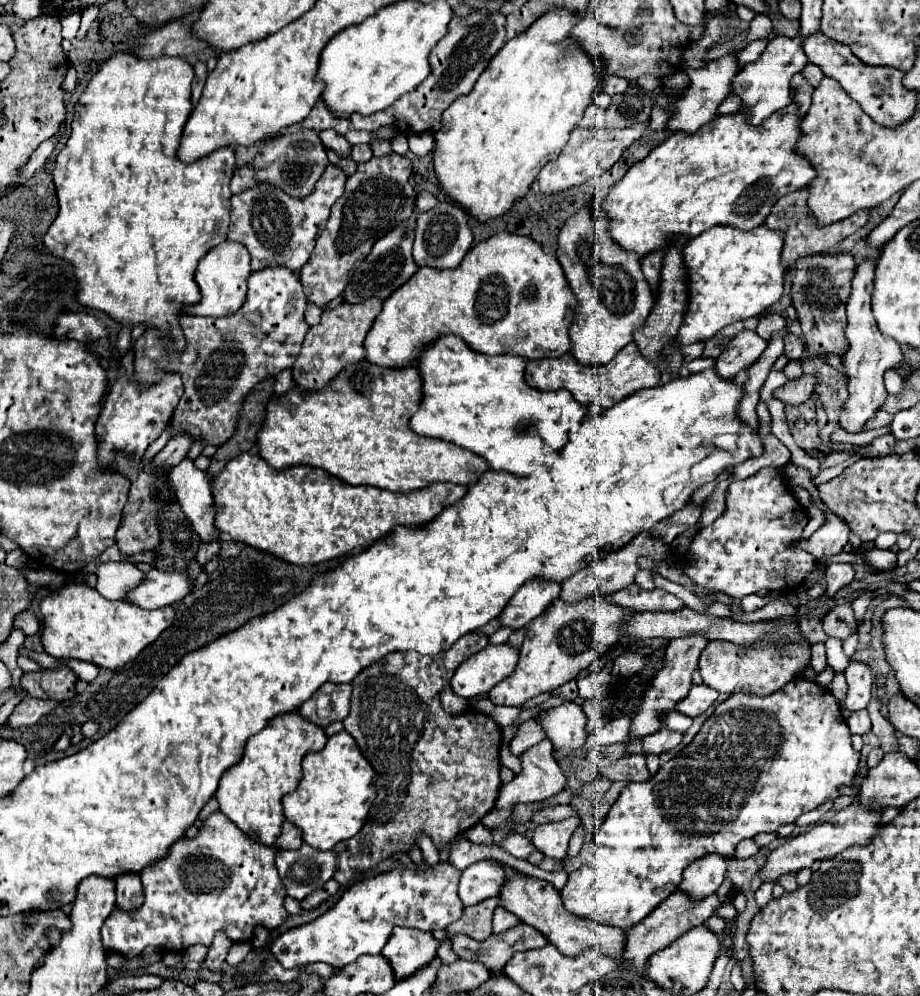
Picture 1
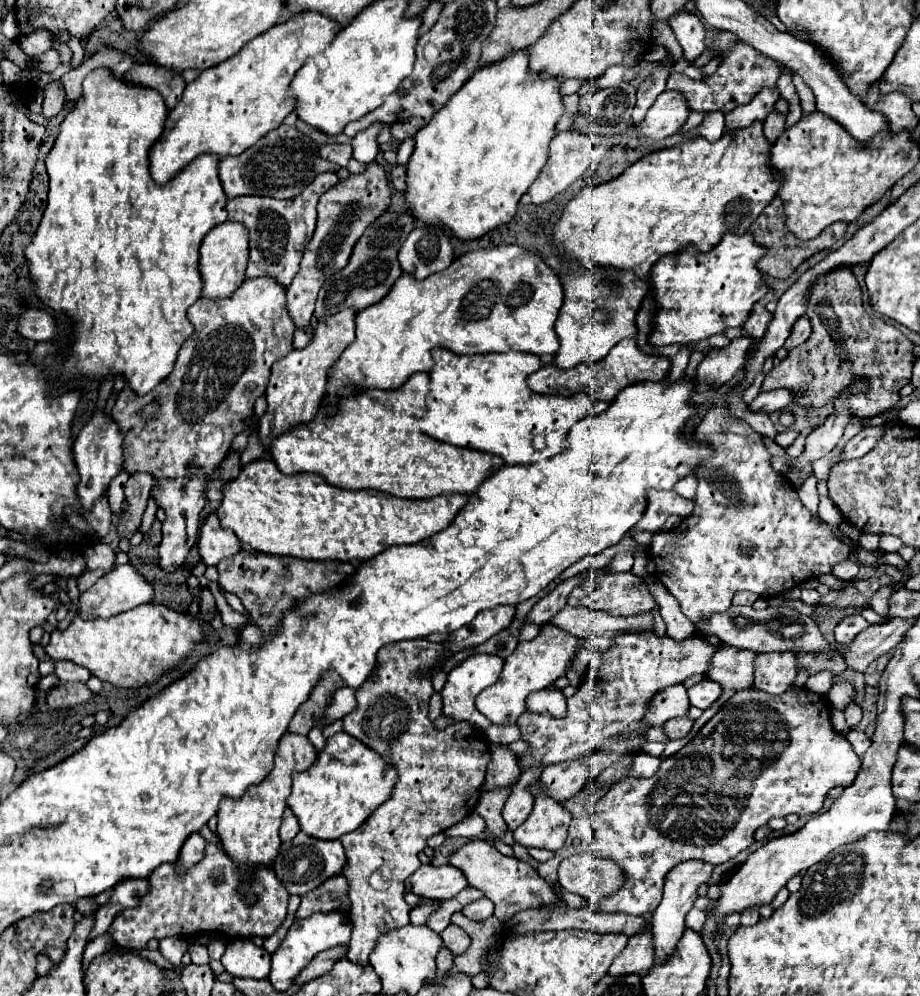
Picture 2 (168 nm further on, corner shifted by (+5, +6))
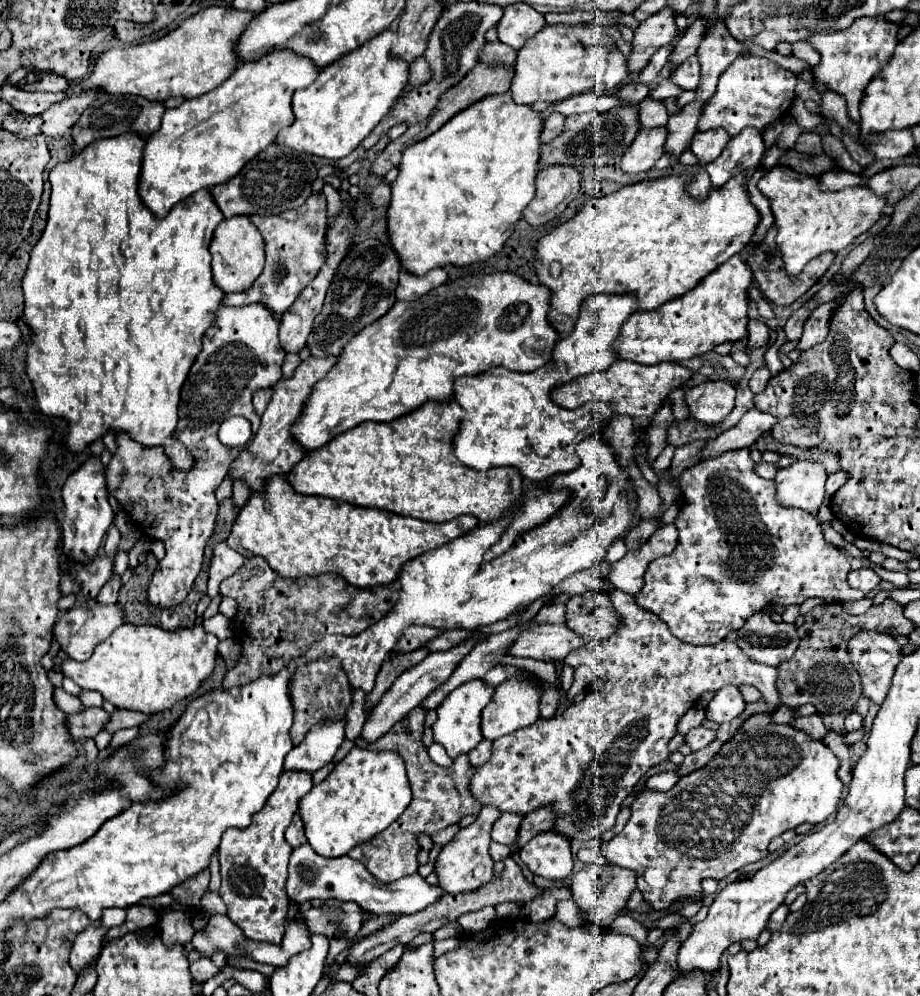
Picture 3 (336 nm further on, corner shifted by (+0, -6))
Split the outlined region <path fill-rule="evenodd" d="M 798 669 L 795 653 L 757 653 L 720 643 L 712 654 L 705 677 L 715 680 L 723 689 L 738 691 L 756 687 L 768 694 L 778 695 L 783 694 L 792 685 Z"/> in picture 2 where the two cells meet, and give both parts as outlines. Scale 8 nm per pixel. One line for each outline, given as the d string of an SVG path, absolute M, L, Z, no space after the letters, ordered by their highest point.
M720 643L716 651L712 654L705 677L709 680L715 680L723 689L738 691L753 688L755 660L758 655L759 653L757 652L740 650L739 648L733 648L733 646Z
M759 653L755 660L754 687L768 694L783 694L794 682L798 669L795 653Z

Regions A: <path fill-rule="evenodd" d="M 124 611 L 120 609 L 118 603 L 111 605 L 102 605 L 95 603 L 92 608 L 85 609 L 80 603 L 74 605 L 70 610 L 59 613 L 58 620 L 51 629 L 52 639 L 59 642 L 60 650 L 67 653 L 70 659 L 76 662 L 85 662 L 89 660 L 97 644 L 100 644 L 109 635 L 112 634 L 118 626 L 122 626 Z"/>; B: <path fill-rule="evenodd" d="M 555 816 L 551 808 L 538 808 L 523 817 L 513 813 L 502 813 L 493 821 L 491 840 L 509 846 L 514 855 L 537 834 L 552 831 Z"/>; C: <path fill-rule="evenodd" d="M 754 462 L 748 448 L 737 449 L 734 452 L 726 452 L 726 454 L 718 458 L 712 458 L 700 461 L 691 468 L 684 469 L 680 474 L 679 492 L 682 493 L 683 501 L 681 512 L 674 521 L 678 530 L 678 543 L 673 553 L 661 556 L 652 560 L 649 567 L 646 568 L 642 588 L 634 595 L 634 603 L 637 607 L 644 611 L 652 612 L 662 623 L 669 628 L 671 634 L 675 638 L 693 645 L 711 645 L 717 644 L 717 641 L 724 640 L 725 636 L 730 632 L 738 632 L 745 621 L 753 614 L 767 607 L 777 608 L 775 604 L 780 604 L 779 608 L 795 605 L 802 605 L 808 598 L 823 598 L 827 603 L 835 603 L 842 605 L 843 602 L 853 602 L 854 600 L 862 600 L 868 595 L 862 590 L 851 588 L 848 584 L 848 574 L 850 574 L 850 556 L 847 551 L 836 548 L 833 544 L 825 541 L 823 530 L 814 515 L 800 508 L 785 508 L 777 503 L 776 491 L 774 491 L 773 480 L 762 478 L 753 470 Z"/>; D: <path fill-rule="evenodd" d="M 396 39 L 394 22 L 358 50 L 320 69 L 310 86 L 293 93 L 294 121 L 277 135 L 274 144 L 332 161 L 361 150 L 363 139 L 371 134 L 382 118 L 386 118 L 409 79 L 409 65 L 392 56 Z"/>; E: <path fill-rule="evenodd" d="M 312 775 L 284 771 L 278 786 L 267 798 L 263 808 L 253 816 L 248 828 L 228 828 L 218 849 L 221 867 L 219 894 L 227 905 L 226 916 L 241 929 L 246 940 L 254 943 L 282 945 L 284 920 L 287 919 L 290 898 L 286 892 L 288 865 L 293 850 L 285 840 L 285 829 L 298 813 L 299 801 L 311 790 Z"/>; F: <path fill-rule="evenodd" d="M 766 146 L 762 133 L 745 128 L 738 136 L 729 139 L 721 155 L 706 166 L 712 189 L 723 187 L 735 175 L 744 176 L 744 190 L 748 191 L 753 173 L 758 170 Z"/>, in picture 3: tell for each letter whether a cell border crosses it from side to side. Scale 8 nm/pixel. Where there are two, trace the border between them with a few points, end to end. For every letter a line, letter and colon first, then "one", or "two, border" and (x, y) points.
A: one
B: two, border (523, 817), (518, 825), (515, 836), (515, 845), (518, 848)
C: one
D: one
E: one
F: one

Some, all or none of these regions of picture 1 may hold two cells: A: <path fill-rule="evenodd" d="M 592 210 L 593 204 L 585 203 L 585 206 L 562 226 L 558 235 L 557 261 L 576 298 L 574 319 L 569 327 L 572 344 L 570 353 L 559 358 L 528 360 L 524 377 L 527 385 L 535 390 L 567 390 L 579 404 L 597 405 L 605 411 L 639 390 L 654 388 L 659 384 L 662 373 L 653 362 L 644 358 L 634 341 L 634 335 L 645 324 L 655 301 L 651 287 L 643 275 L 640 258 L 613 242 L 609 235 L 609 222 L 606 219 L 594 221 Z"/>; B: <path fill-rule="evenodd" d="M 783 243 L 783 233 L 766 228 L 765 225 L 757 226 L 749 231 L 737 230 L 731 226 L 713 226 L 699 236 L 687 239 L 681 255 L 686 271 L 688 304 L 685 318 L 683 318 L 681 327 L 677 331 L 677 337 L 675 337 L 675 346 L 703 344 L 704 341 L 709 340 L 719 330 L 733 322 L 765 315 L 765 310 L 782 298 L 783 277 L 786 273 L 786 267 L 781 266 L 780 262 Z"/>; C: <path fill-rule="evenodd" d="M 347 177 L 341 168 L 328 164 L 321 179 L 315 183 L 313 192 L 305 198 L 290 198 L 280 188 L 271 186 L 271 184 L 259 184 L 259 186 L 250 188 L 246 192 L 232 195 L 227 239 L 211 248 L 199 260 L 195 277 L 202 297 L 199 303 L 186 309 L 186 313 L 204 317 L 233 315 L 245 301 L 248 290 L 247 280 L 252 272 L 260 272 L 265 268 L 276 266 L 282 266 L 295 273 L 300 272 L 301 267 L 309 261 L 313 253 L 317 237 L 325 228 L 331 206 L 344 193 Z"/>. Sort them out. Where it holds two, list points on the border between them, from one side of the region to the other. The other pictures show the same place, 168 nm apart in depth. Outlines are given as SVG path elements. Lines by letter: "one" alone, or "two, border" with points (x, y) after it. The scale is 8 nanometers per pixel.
A: two, border (633, 341), (627, 343), (608, 362), (599, 365), (583, 364), (570, 352)
B: one
C: two, border (227, 239), (238, 241), (245, 247), (250, 257), (249, 267), (252, 271)

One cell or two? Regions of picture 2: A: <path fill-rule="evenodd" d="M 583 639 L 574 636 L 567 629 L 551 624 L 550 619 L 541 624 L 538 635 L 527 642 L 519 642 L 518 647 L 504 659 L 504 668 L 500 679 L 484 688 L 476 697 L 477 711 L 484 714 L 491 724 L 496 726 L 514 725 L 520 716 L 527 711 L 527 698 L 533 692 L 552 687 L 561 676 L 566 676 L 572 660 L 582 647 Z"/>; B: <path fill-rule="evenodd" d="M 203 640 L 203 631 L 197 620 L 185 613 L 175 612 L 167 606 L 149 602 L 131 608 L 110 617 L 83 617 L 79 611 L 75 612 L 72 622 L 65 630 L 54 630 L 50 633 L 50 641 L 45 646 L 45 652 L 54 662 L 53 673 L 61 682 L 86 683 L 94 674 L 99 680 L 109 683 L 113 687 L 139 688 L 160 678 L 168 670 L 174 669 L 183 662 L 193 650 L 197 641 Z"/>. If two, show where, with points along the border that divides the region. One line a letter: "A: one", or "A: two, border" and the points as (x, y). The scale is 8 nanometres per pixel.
A: one
B: two, border (54, 660), (62, 658), (71, 659), (75, 663), (83, 665), (91, 673)

